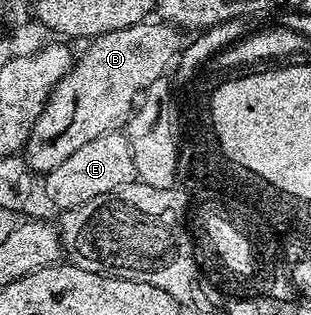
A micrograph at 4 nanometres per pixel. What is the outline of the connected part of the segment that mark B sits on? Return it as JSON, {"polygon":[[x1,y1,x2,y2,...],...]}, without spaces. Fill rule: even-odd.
{"polygon":[[146,20,92,39,69,72,57,81,43,112,35,120,24,149,30,170,41,176,49,174,67,156,83,148,87,140,121,130,133,117,139,95,148,91,152,82,160,83,166,77,165,69,171,66,169,58,176,59,183,49,181,37,182,31,176,26]]}

